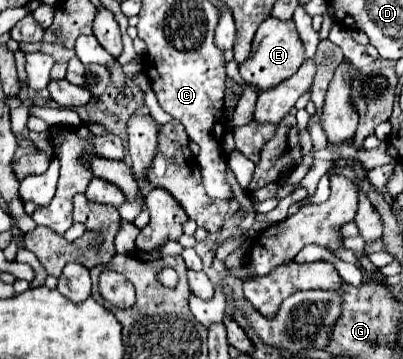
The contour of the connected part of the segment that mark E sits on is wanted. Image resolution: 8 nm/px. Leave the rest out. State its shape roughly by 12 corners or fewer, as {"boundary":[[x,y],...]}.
{"boundary":[[268,17],[240,77],[258,91],[290,79],[304,47],[294,21]]}

